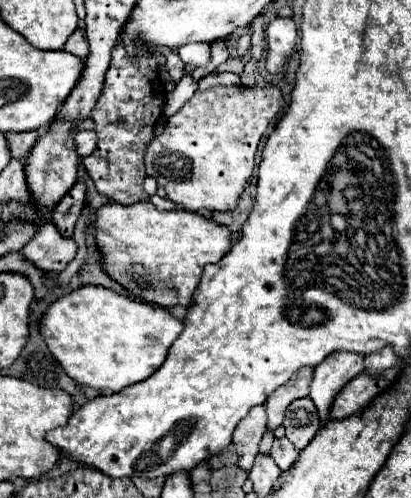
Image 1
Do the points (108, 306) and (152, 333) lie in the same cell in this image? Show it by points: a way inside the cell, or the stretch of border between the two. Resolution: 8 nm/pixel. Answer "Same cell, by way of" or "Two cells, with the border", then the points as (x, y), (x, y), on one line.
Same cell, by way of (125, 332)

